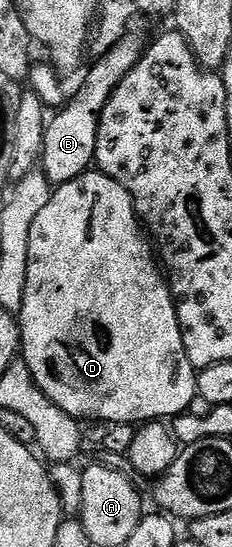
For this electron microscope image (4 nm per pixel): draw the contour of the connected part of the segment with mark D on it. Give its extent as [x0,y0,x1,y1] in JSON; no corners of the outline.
[17,171,198,423]

